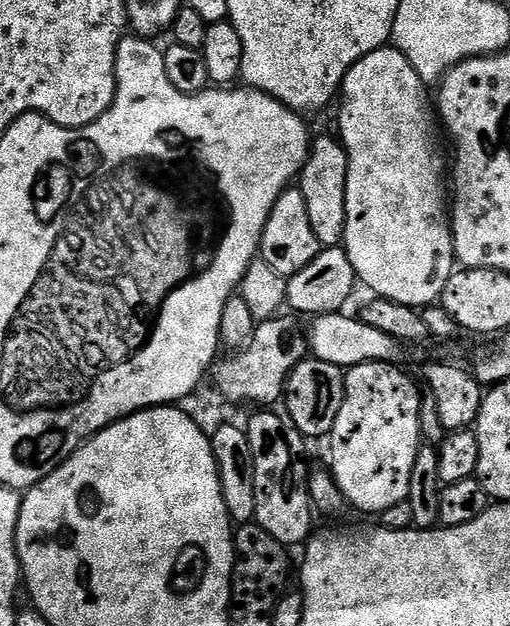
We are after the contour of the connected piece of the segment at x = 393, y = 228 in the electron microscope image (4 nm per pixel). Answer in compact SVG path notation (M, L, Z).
M385 47L375 49L350 67L344 76L342 96L338 101L338 137L348 152L346 231L342 247L348 252L350 263L363 288L365 285L373 289L376 297L413 307L435 306L454 271L444 149L440 146L438 113L433 98L432 101L428 98L428 89L418 71L410 67L410 59L406 59L406 55L394 47Z

